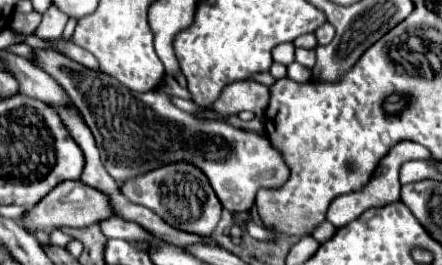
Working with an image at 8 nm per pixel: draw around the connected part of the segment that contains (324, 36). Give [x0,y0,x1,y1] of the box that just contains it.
[315,24,335,44]

